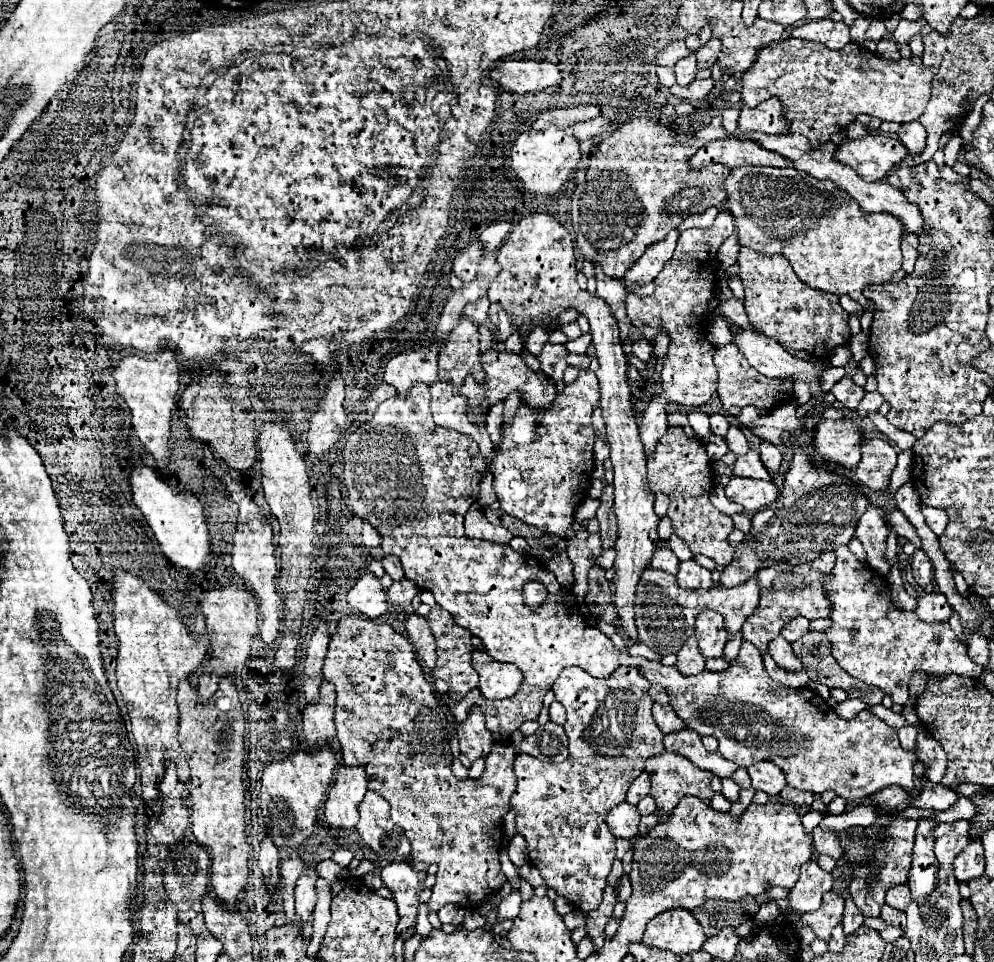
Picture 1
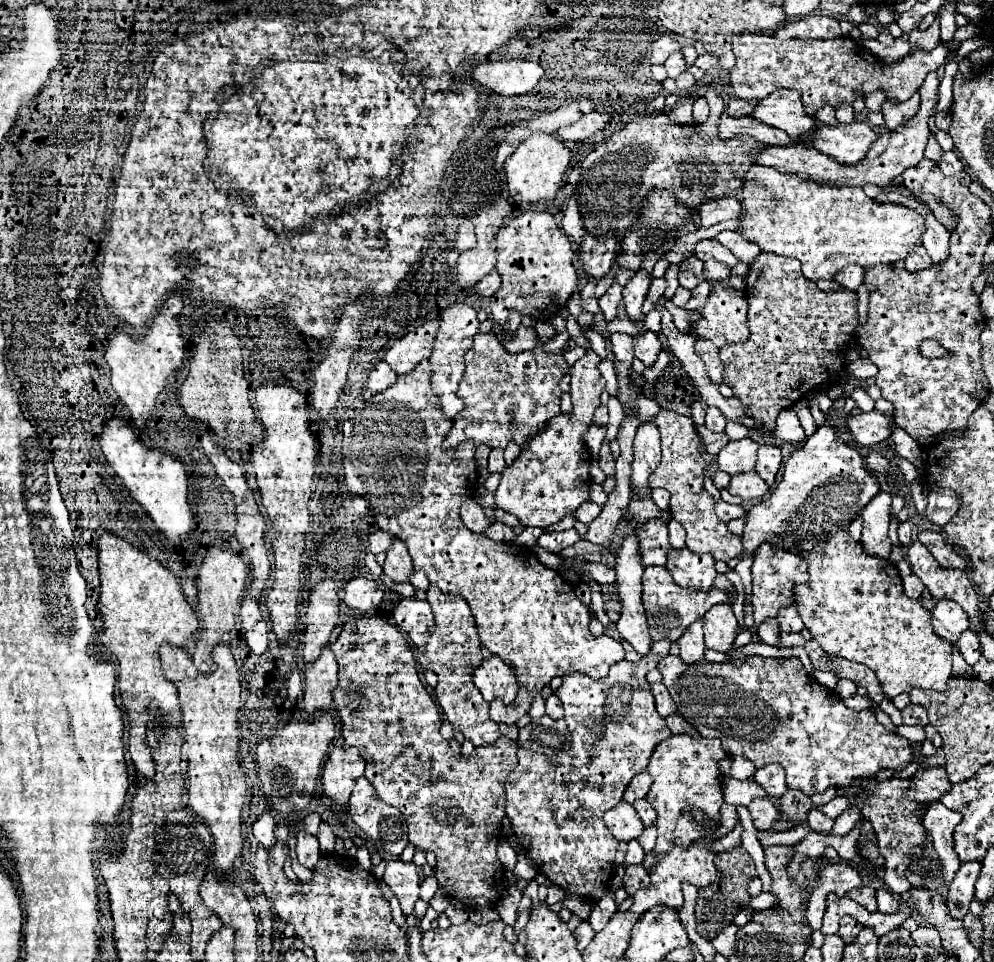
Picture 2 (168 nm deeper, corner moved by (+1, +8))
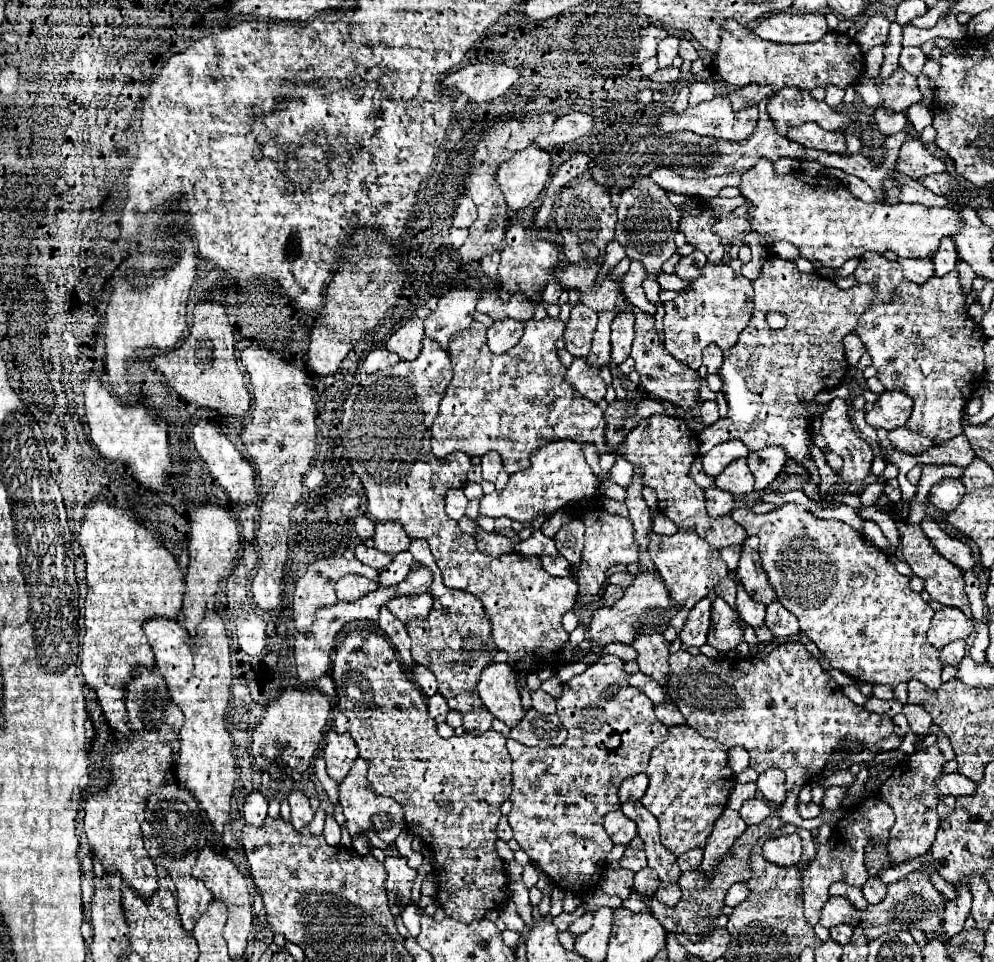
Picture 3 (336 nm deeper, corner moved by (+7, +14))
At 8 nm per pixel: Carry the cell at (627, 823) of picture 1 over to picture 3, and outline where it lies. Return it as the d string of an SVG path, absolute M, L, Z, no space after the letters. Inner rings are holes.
M620 809L614 811L614 813L608 813L604 817L604 829L616 845L624 845L624 847L628 847L630 841L638 835L638 829L636 829L634 821L624 817L624 813Z

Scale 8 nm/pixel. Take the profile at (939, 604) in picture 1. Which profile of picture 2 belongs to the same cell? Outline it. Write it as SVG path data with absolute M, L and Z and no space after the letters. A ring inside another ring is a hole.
M934 599L934 609L930 613L932 613L934 633L944 637L950 643L958 641L960 633L970 627L966 611L958 603L954 603L954 601Z

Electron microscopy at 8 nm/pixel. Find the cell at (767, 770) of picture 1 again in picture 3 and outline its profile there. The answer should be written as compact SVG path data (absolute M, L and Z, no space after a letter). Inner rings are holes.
M778 769L764 771L756 781L760 793L766 801L774 805L782 805L786 801L786 787L784 787L784 773Z

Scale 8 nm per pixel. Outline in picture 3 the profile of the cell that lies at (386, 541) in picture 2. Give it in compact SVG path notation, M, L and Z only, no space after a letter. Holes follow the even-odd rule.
M356 517L354 525L356 525L356 531L362 539L370 539L374 535L374 521L370 521L368 517Z

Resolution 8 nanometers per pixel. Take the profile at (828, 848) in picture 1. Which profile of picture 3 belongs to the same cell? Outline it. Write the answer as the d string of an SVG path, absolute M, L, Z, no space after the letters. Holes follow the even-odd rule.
M798 803L798 813L804 819L814 819L814 817L820 815L820 805L816 805L816 803Z

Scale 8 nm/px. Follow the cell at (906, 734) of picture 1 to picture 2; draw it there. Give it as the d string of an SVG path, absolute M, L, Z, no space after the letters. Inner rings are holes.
M912 743L912 753L920 769L910 777L910 787L906 791L912 801L938 801L942 793L950 789L950 781L944 767L928 765L922 755L922 743Z

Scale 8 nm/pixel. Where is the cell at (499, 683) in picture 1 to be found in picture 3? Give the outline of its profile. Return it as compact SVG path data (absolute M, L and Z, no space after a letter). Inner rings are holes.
M492 663L482 671L478 695L484 701L484 707L508 727L518 725L526 713L516 689L516 671L506 663Z

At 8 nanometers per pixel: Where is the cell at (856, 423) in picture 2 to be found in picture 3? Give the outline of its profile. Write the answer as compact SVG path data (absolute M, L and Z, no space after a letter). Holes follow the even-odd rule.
M884 391L874 409L866 411L866 421L874 427L874 429L886 429L892 431L896 427L902 427L910 413L912 413L912 397L902 393L902 391Z

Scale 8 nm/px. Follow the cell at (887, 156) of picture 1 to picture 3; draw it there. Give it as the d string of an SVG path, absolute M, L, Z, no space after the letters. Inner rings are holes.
M804 123L796 129L788 129L786 137L790 141L796 141L802 147L810 147L810 149L822 149L822 151L830 151L830 153L846 151L846 141L844 141L842 131L832 133L832 131L826 131L814 123Z

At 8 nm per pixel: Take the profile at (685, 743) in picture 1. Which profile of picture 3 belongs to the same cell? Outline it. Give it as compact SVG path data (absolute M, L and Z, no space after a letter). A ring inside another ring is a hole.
M664 701L662 705L654 705L654 713L666 727L674 727L674 725L684 725L686 723L682 713L678 711L678 707L672 701Z

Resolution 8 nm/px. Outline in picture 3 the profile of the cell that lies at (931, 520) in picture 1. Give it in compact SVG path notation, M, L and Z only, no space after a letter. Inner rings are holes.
M942 479L930 491L930 503L942 511L952 511L964 497L964 485L960 479Z

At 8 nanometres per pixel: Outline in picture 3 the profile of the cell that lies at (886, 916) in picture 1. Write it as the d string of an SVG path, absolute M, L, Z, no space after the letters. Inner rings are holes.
M874 877L874 879L866 881L866 885L862 887L862 893L864 893L864 897L866 897L868 903L878 903L886 895L886 885L878 877Z

